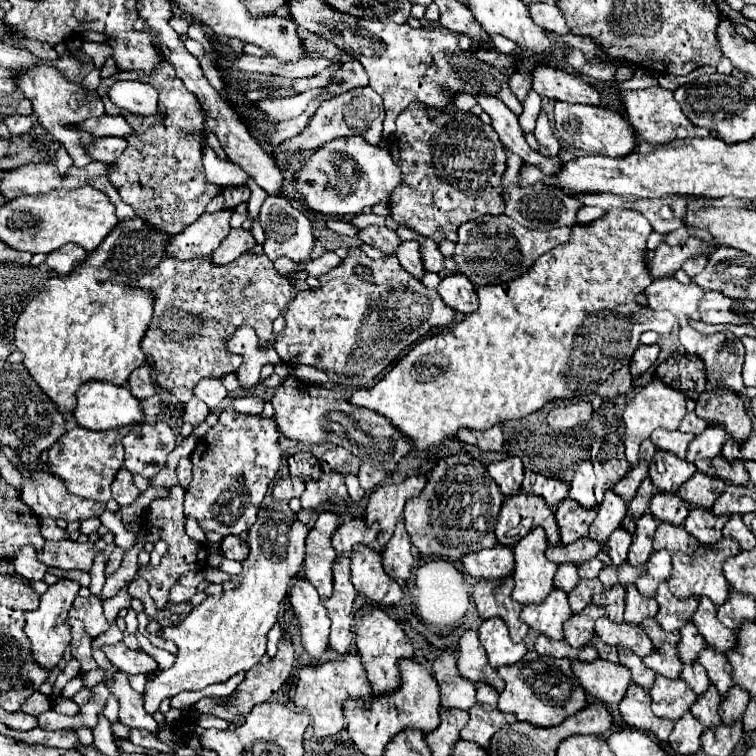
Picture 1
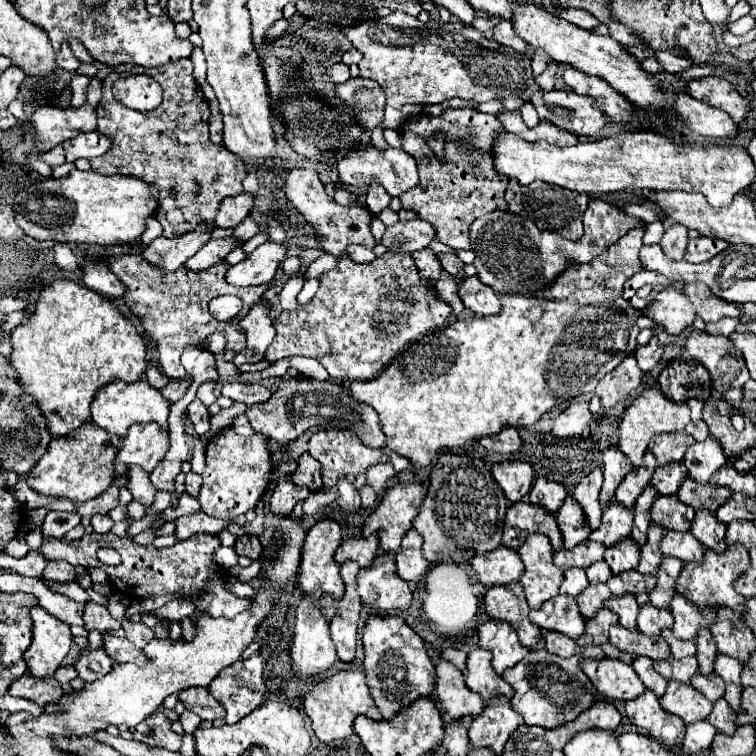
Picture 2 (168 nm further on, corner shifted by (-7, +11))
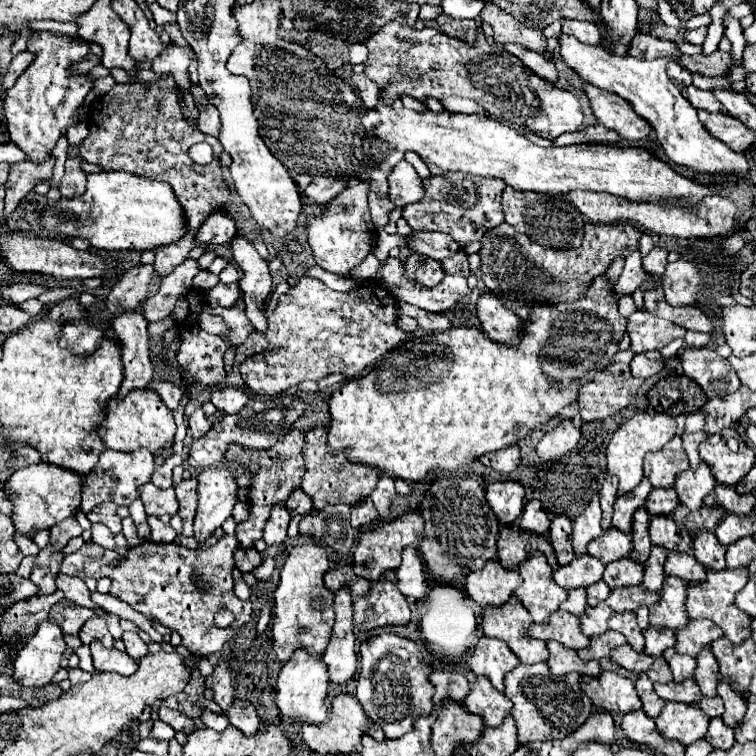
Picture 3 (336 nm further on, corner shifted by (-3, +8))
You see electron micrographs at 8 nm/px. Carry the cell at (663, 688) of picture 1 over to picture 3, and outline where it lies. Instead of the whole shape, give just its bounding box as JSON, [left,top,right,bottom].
[656,704,708,746]

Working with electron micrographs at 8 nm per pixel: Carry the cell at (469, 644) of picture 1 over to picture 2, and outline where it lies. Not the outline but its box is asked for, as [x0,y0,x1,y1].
[464,647,514,703]

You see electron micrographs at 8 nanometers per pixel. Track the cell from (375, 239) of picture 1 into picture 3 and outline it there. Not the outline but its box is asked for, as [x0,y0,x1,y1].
[406,230,460,260]

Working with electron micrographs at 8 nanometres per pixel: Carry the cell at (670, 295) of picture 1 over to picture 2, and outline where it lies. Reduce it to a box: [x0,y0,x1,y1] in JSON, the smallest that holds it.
[640,289,696,335]

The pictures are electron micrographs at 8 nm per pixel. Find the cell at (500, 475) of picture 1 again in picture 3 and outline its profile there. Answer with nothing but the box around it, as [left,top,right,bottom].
[486,480,524,524]

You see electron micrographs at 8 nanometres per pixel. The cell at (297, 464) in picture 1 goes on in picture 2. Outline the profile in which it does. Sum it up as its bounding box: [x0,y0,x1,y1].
[292,453,322,493]

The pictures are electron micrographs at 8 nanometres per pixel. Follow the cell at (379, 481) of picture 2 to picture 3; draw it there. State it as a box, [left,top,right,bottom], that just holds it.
[370,476,396,516]

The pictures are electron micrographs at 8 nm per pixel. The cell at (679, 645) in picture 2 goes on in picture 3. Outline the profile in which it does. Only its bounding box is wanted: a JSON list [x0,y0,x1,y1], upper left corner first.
[664,648,696,680]

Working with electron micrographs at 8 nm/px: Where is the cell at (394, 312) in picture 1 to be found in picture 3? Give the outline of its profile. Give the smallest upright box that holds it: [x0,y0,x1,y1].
[240,276,412,396]

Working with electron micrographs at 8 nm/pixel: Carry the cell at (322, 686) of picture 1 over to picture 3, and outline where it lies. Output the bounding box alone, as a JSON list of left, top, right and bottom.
[302,692,384,754]

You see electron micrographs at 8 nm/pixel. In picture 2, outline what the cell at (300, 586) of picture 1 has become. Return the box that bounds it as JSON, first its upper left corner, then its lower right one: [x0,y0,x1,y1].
[290,597,336,679]

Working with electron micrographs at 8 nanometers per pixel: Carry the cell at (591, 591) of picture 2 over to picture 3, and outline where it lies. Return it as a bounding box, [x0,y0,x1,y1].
[580,604,612,636]

